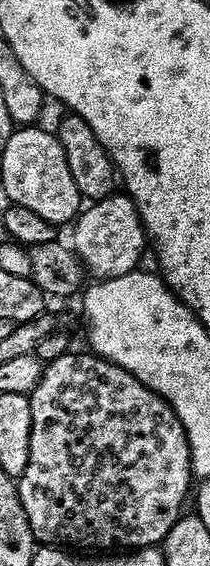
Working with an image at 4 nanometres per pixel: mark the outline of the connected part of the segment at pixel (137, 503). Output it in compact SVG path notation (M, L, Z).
M69 350L61 358L46 361L37 386L29 394L31 401L29 462L17 478L21 506L25 506L25 518L29 518L29 526L33 530L36 541L43 546L66 546L71 550L83 550L79 548L134 550L162 545L163 539L169 534L171 527L179 521L179 517L184 511L183 499L186 496L188 499L193 488L191 447L187 441L185 430L174 410L157 393L149 390L149 386L145 386L137 378L133 378L133 374L129 374L129 370L104 360L103 357L96 356L90 351L75 351Z

